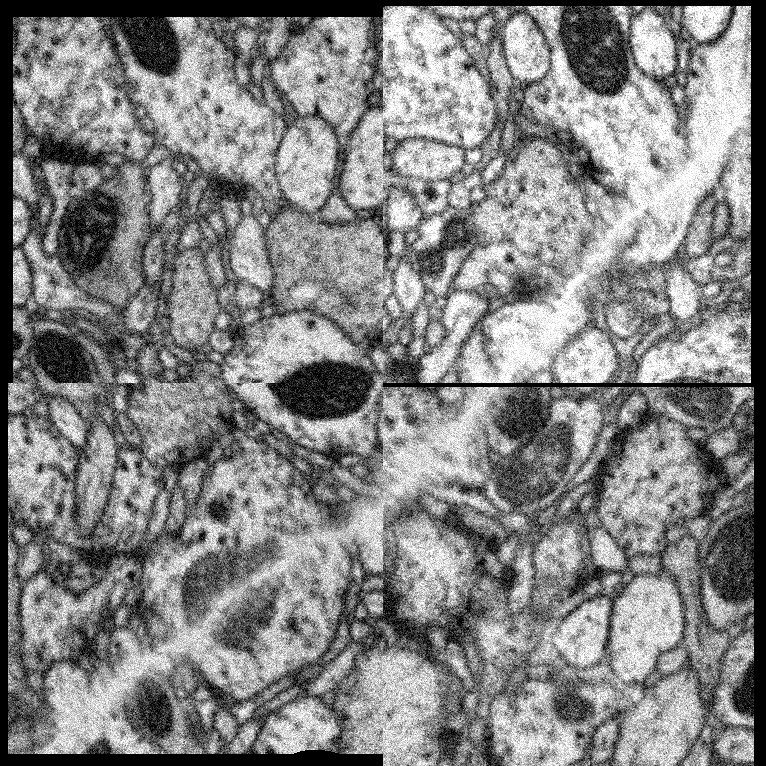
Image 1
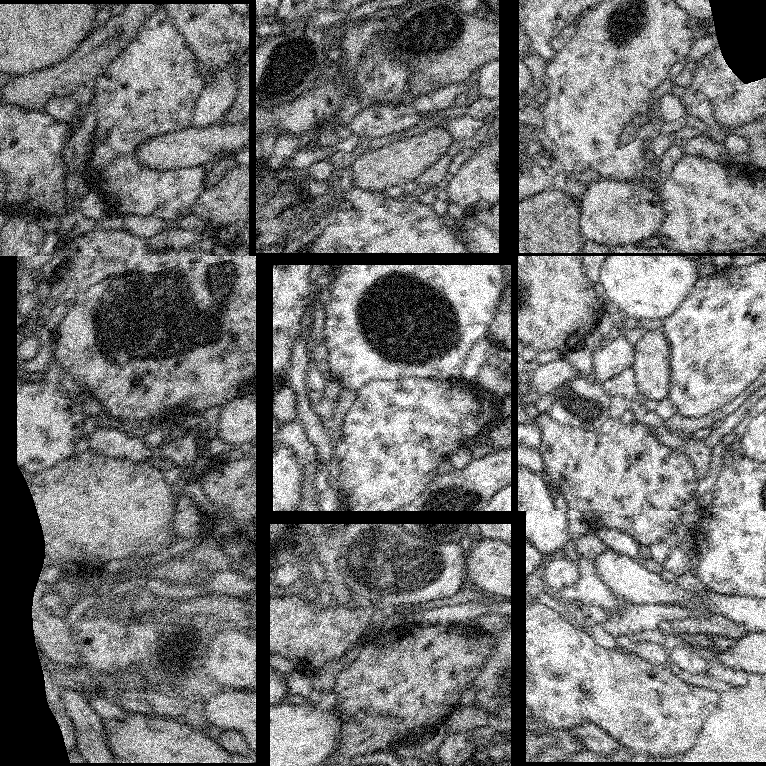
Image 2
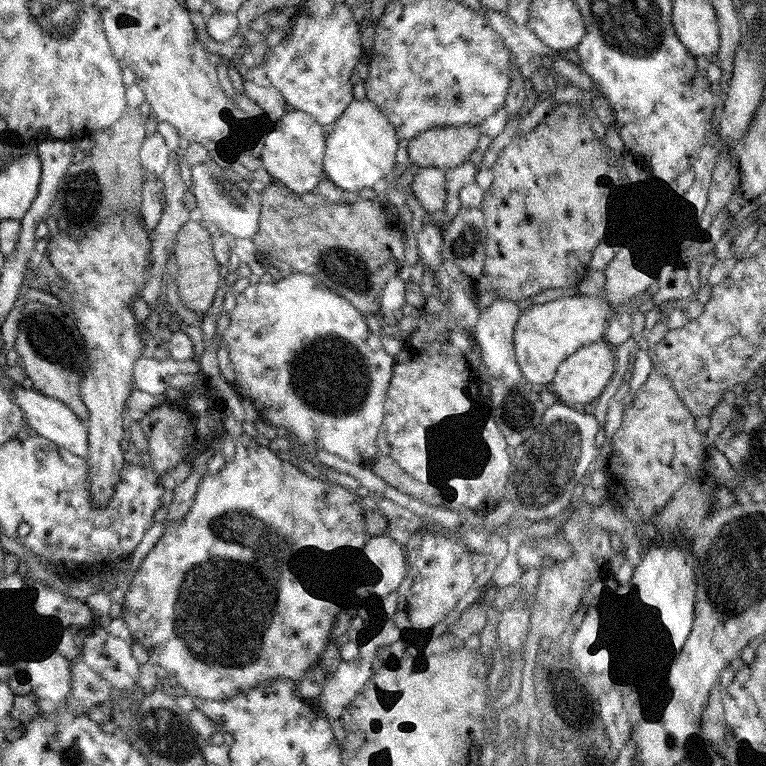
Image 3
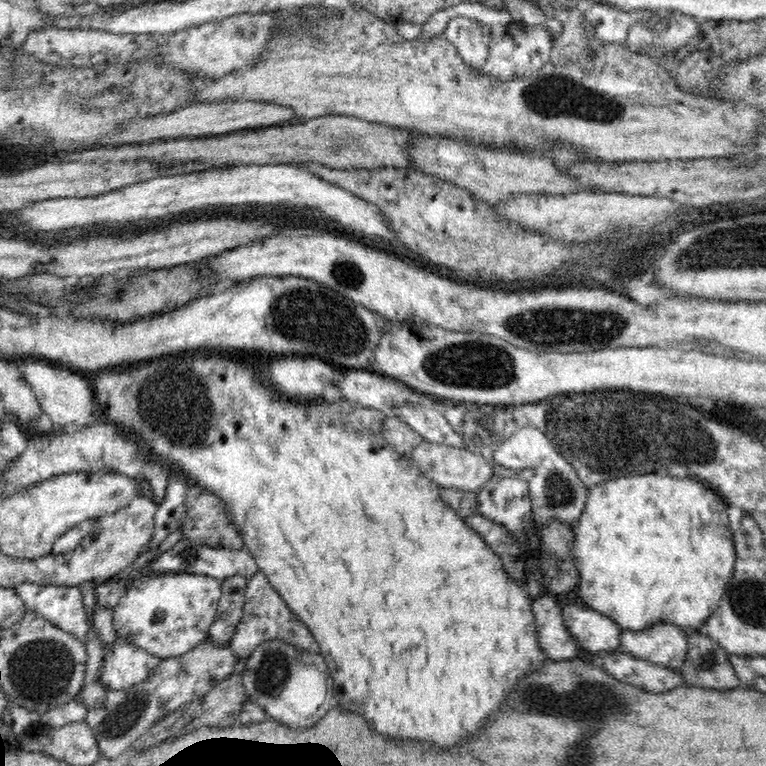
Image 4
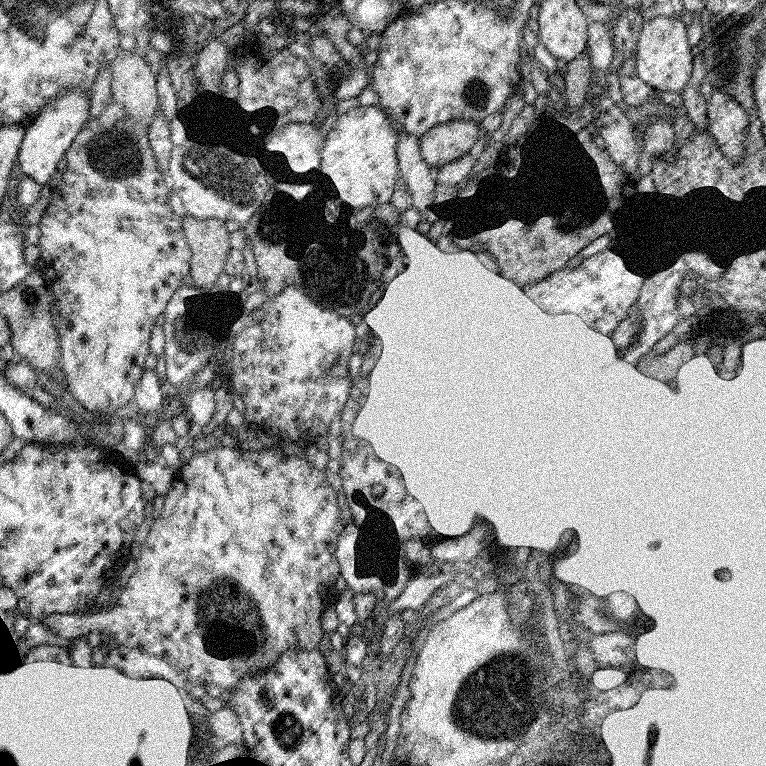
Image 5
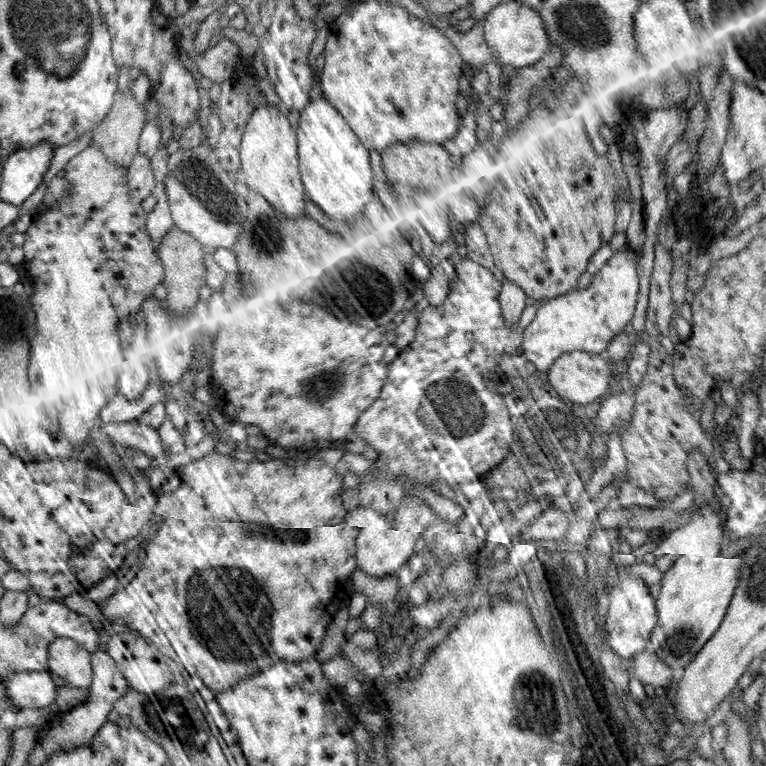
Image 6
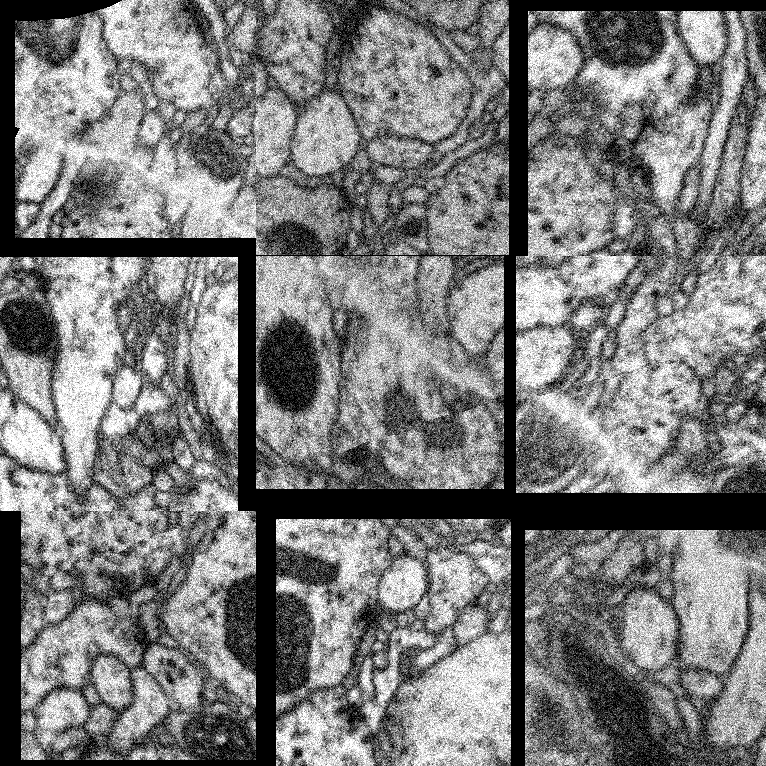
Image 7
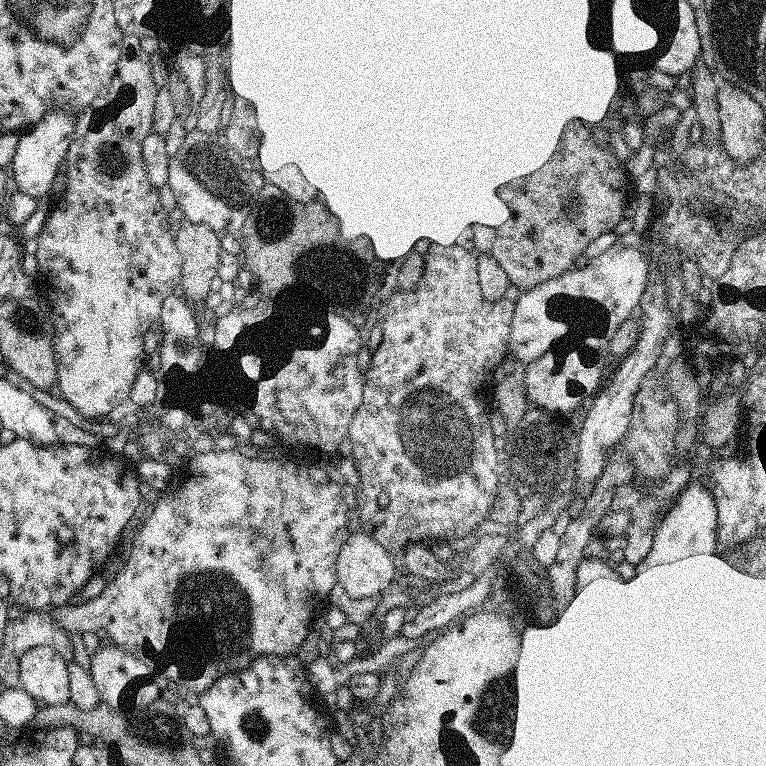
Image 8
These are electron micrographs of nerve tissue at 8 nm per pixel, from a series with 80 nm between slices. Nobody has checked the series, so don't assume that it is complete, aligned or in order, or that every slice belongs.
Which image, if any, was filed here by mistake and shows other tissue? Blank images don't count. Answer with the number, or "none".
4

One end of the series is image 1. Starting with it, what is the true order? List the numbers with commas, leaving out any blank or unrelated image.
1, 2, 3, 7, 6, 8, 5

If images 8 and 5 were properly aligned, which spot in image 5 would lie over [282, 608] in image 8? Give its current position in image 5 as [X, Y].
[299, 607]

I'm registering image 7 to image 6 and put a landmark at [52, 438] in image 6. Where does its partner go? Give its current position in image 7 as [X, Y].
[55, 448]

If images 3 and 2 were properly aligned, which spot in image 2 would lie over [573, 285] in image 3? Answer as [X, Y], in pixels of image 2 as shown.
[579, 516]

